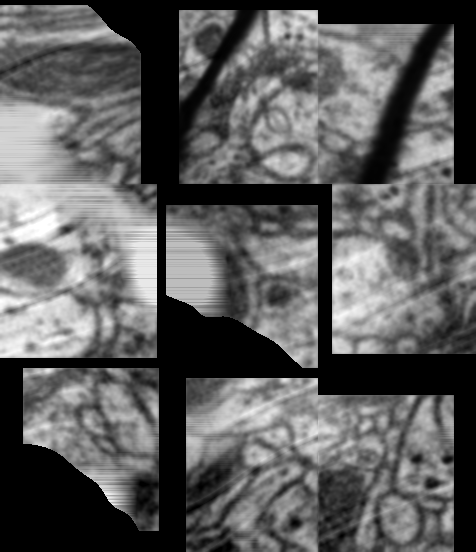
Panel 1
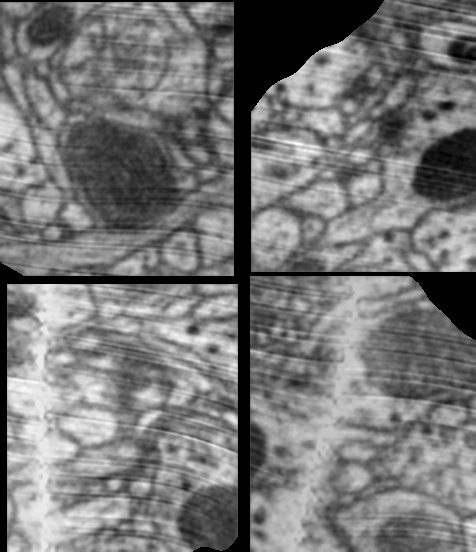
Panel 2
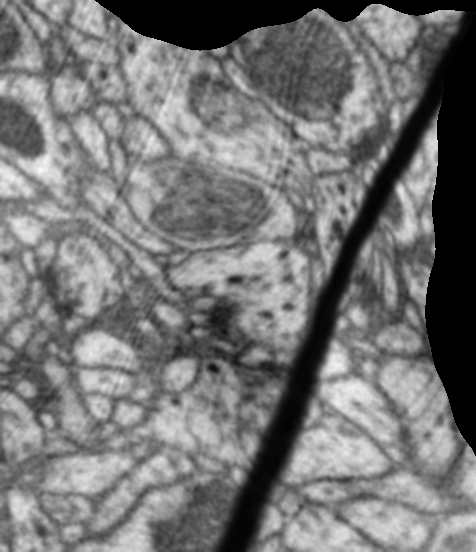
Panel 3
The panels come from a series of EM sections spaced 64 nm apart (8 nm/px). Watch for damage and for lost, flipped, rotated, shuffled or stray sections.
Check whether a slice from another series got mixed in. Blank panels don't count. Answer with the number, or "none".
none

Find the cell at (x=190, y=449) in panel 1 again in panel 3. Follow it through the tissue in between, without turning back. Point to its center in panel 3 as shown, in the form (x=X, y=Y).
(x=71, y=510)

